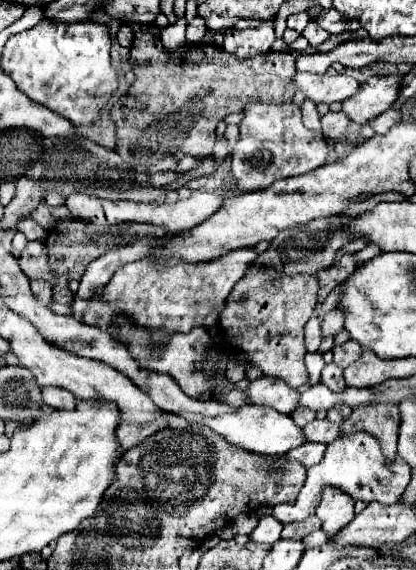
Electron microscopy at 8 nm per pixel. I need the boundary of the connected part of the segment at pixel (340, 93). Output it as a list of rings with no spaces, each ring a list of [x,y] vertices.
[[[295,74],[295,84],[297,88],[311,98],[315,104],[325,102],[343,102],[347,98],[351,98],[357,90],[359,90],[359,82],[347,74]]]

